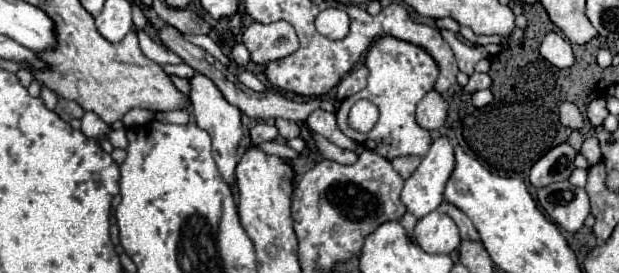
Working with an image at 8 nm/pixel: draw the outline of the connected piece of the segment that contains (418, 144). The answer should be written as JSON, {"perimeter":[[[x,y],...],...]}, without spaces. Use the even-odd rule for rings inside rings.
{"perimeter":[[[381,36],[367,50],[365,66],[369,70],[367,86],[361,92],[357,92],[351,98],[341,102],[341,108],[337,112],[339,128],[349,138],[353,138],[355,142],[363,144],[365,148],[369,148],[371,152],[377,152],[379,156],[383,156],[387,160],[393,160],[397,156],[407,156],[407,154],[415,154],[415,156],[423,158],[427,154],[429,146],[431,146],[431,132],[417,126],[417,122],[415,122],[415,106],[419,104],[419,100],[427,92],[433,90],[435,80],[439,76],[437,62],[431,58],[431,54],[427,54],[427,50],[423,50],[417,44],[399,40],[395,36]],[[361,98],[367,98],[373,104],[377,104],[379,112],[381,112],[379,122],[367,134],[357,132],[357,130],[353,130],[349,126],[349,110]]]}

